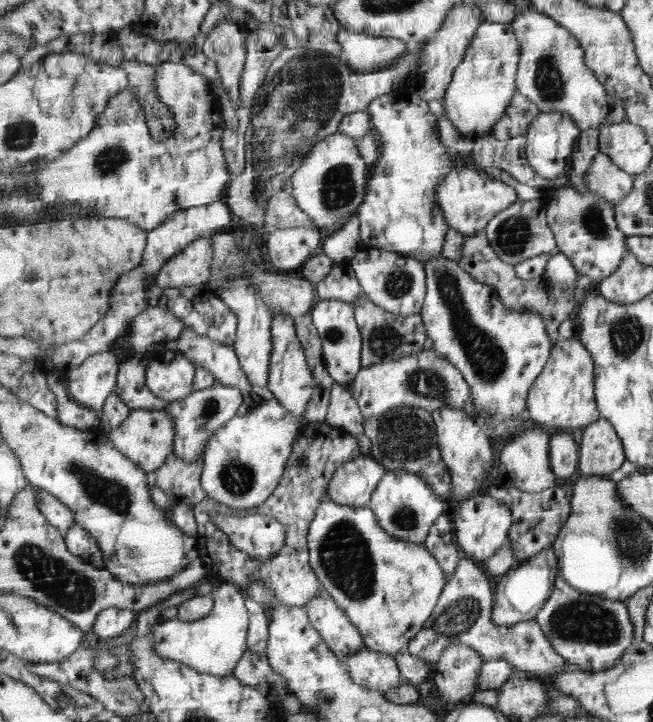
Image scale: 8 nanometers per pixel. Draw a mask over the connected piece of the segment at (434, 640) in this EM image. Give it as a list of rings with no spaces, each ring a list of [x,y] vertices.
[[[467,556],[459,562],[457,572],[447,582],[446,588],[423,630],[409,644],[410,654],[425,660],[432,668],[440,660],[445,648],[452,644],[466,644],[473,648],[483,661],[502,659],[510,662],[517,673],[554,678],[567,662],[560,656],[545,635],[536,619],[514,625],[499,625],[493,621],[495,582],[485,572],[482,564]]]

